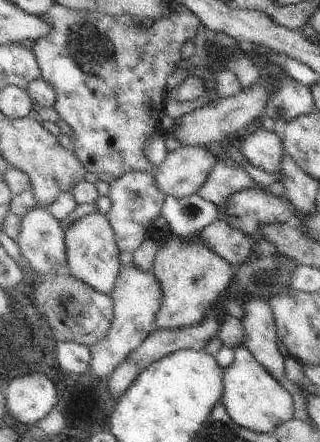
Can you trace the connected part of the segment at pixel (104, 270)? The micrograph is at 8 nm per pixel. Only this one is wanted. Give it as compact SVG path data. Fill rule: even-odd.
M94 211L70 223L65 232L65 245L67 274L89 284L102 294L110 295L122 266L118 259L119 246L105 213Z

